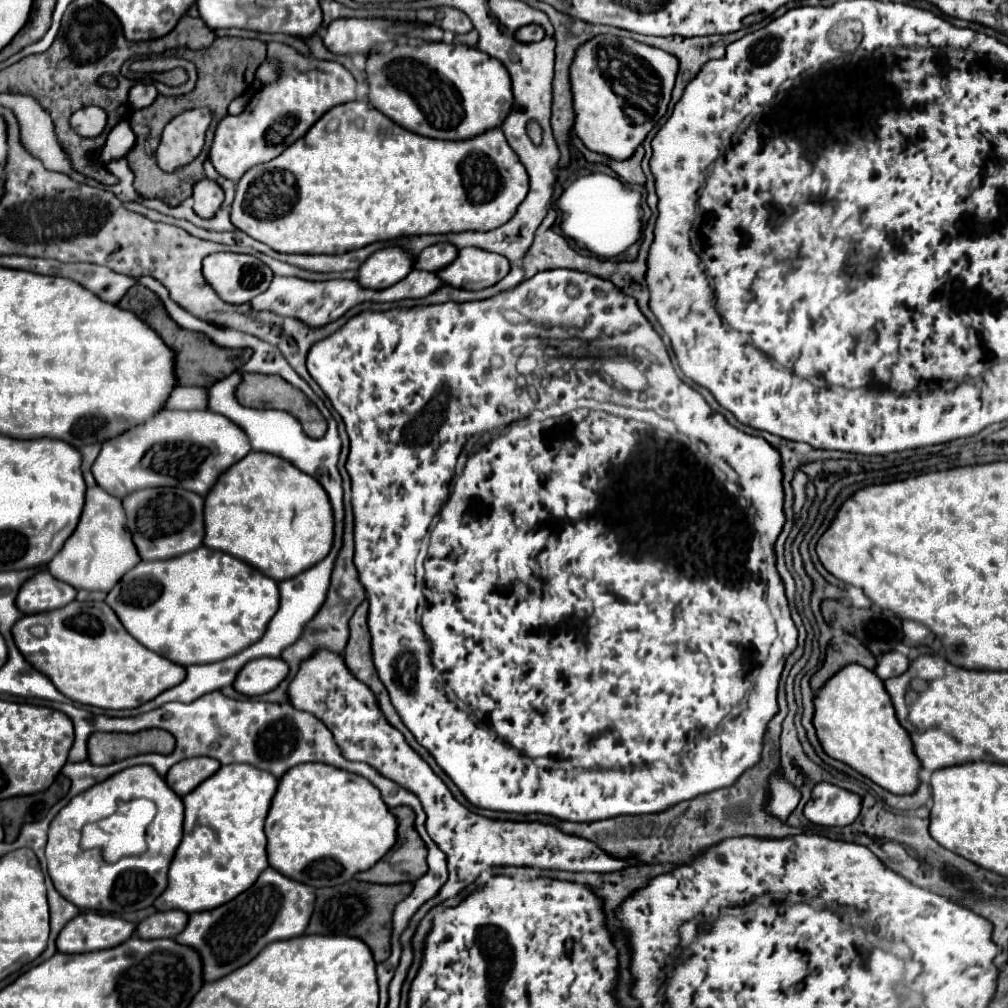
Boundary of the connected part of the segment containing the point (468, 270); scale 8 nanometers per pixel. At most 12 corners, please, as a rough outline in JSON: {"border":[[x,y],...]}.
{"border":[[459,250],[439,278],[455,288],[483,290],[505,278],[505,256]]}

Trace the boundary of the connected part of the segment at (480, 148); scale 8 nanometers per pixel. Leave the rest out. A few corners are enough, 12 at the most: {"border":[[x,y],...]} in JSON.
{"border":[[331,108],[237,182],[281,254],[487,232],[529,176],[503,132]]}

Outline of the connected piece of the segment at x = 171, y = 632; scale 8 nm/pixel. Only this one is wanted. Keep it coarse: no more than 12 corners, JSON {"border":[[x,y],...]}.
{"border":[[203,546],[139,562],[105,602],[179,666],[265,634],[277,582]]}

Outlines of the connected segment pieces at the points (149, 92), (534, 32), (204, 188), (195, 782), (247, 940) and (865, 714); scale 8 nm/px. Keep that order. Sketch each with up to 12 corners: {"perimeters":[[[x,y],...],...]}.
{"perimeters":[[[138,82],[129,90],[129,106],[151,106],[157,98],[154,85]],[[523,26],[515,32],[515,40],[539,42],[545,36],[541,26]],[[207,178],[193,190],[193,210],[213,218],[225,200],[223,190]],[[211,758],[177,762],[165,776],[177,796],[187,796],[219,770]],[[267,868],[235,900],[191,914],[175,942],[203,982],[301,936],[315,888]],[[847,664],[813,700],[827,756],[889,792],[919,762],[873,670]]]}

